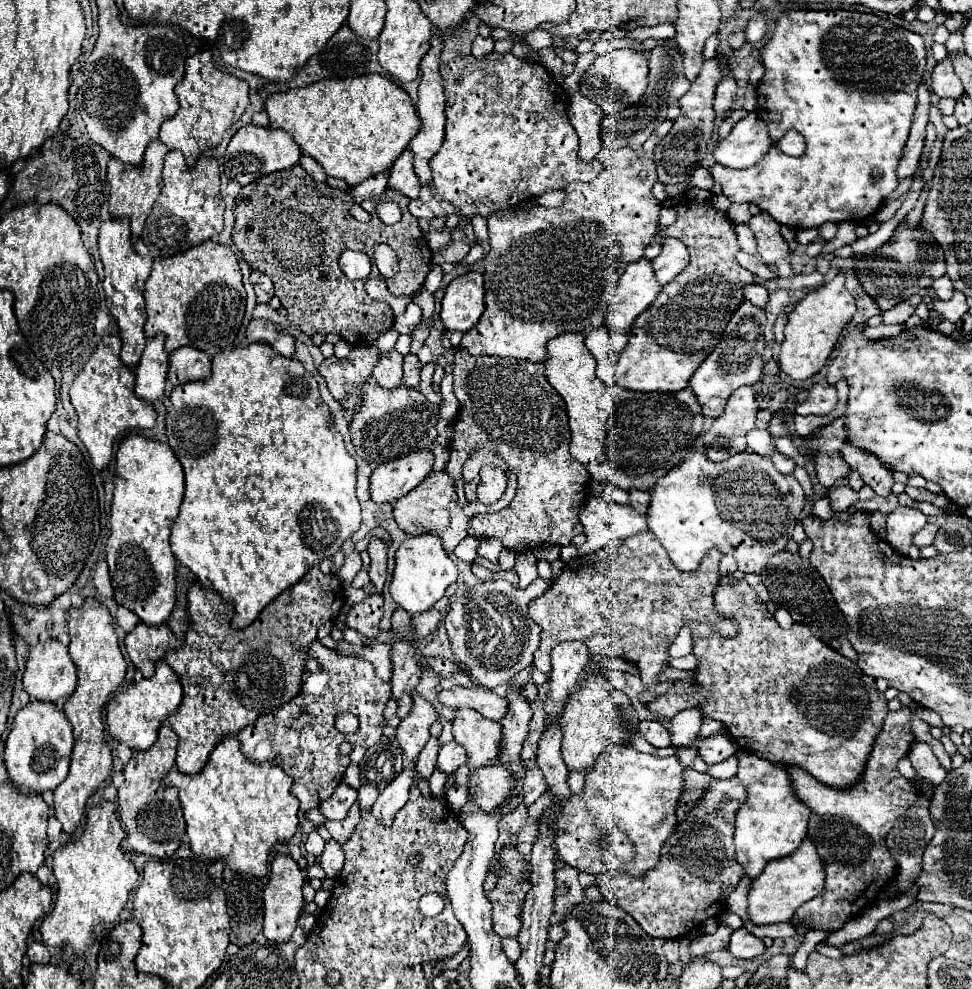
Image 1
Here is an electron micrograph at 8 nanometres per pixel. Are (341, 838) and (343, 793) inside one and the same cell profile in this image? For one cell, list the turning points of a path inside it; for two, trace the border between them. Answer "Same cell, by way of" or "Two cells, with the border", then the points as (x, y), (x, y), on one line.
Two cells, with the border (328, 820), (344, 821), (347, 818), (347, 815), (349, 814), (349, 811), (351, 810), (353, 803), (358, 802)

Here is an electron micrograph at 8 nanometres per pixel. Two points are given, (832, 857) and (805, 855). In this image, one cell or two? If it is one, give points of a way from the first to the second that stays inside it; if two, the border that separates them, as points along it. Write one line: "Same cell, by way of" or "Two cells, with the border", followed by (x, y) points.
Two cells, with the border (797, 909), (813, 899), (813, 897), (820, 895), (825, 884), (823, 860), (819, 857), (815, 846), (809, 841), (809, 838), (806, 838)

